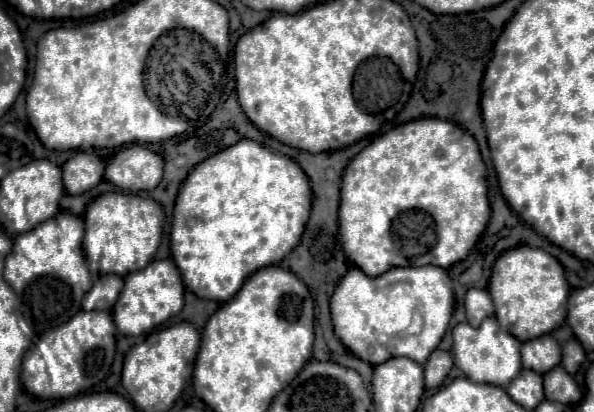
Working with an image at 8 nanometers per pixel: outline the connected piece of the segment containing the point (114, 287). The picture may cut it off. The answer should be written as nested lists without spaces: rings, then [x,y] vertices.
[[[115,274],[99,276],[93,284],[93,288],[83,296],[83,310],[111,310],[119,292],[123,288],[123,278]]]

